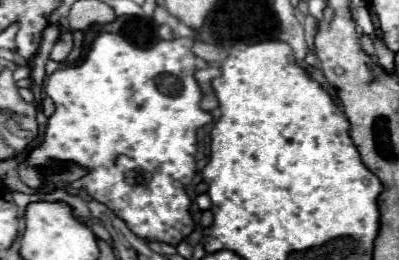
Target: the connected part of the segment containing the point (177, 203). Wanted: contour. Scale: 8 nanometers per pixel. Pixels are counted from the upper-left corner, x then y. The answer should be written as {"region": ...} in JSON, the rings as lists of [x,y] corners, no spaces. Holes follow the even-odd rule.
{"region":[[[97,32],[97,36],[93,38],[93,44],[85,56],[85,60],[81,62],[81,66],[75,66],[75,68],[61,68],[57,72],[53,72],[47,80],[45,80],[45,94],[53,100],[55,104],[55,112],[53,116],[49,118],[49,124],[47,124],[47,130],[45,130],[45,136],[43,140],[33,146],[25,160],[21,162],[19,166],[19,178],[33,190],[41,188],[45,184],[45,176],[41,174],[43,170],[47,168],[57,168],[59,162],[69,162],[69,164],[79,164],[83,168],[87,168],[87,174],[73,182],[71,188],[75,190],[85,190],[93,200],[105,204],[109,210],[115,212],[115,216],[119,216],[127,228],[131,228],[131,232],[135,232],[135,236],[139,238],[147,238],[147,240],[157,240],[157,242],[167,242],[167,244],[179,244],[183,238],[187,238],[193,230],[193,218],[189,214],[189,206],[191,206],[191,200],[185,192],[185,188],[189,186],[189,182],[193,180],[195,176],[195,150],[197,150],[197,130],[205,124],[211,122],[211,114],[209,112],[203,112],[199,102],[201,102],[201,90],[199,90],[199,84],[195,82],[195,54],[191,52],[191,46],[193,46],[193,40],[191,38],[173,39],[173,40],[162,40],[156,44],[148,47],[137,48],[135,44],[125,37],[121,36],[120,33],[111,32]],[[127,156],[131,160],[135,160],[135,170],[131,172],[133,174],[133,182],[127,182]]]}

